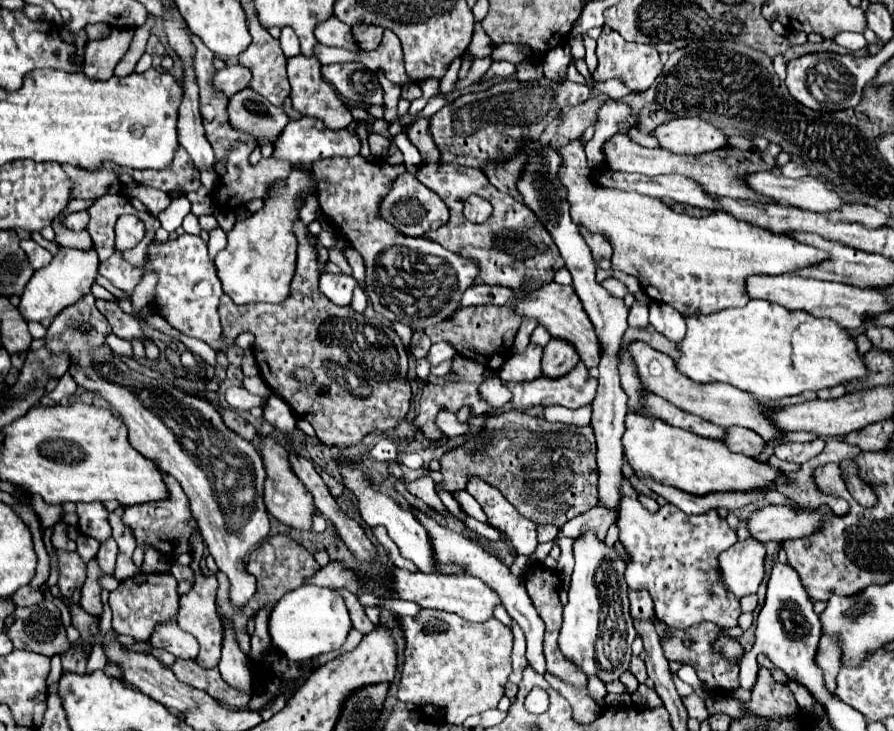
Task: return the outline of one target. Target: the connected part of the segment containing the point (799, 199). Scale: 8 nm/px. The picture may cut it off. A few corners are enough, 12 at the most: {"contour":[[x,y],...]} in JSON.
{"contour":[[780,169],[746,175],[774,203],[822,213],[844,205],[810,175],[786,179]]}

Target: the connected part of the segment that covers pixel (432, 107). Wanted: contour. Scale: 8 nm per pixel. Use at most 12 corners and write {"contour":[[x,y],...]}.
{"contour":[[440,95],[431,97],[424,109],[416,115],[420,118],[431,117],[447,101]]}

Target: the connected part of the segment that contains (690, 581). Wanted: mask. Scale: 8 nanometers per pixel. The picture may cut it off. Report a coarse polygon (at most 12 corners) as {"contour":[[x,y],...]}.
{"contour":[[624,479],[630,591],[674,629],[736,627],[718,555],[736,531],[712,509],[648,513]]}

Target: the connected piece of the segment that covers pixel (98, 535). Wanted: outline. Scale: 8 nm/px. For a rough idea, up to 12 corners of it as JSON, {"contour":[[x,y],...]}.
{"contour":[[78,503],[80,531],[104,543],[110,511],[104,503]]}

